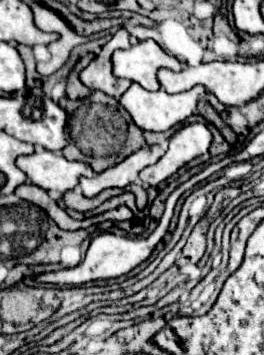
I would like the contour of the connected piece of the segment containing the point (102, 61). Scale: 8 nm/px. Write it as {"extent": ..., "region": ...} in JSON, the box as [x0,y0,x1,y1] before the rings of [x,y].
{"extent":[80,28,130,98],"region":[[[120,28],[110,42],[106,42],[100,50],[100,54],[80,72],[80,80],[84,86],[88,86],[90,90],[100,90],[112,98],[120,98],[128,88],[130,88],[130,80],[122,80],[116,78],[112,74],[112,64],[110,64],[110,54],[118,48],[130,48],[128,42],[128,32],[124,28]]]}

